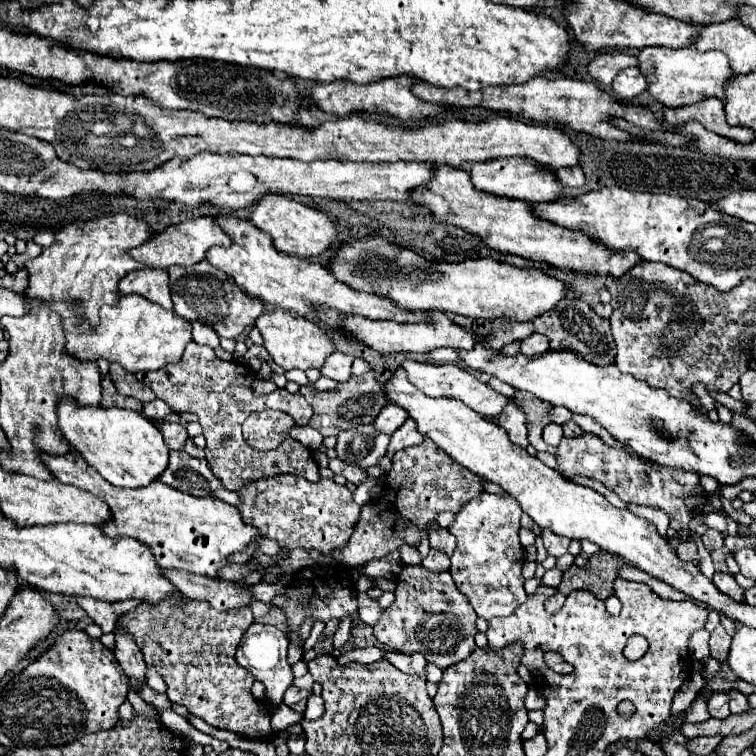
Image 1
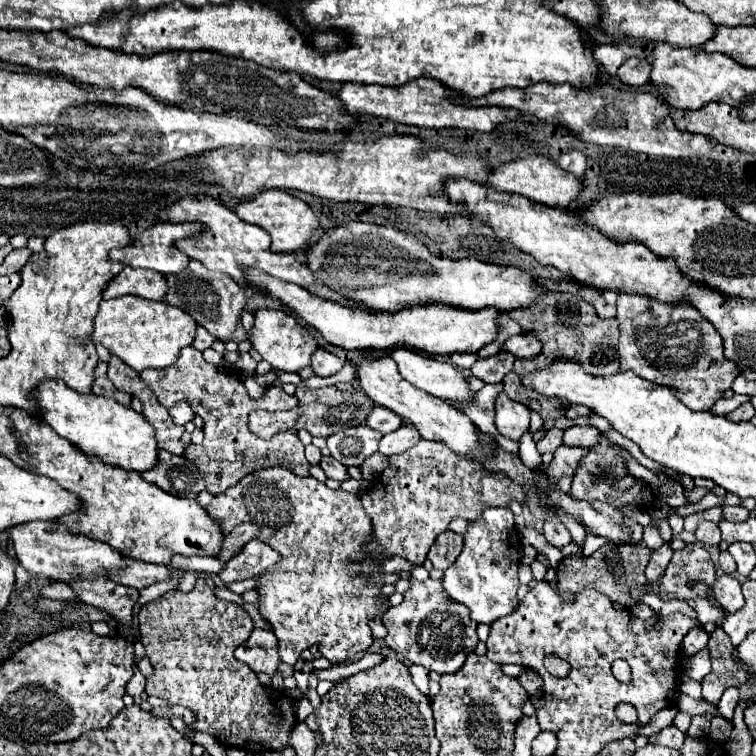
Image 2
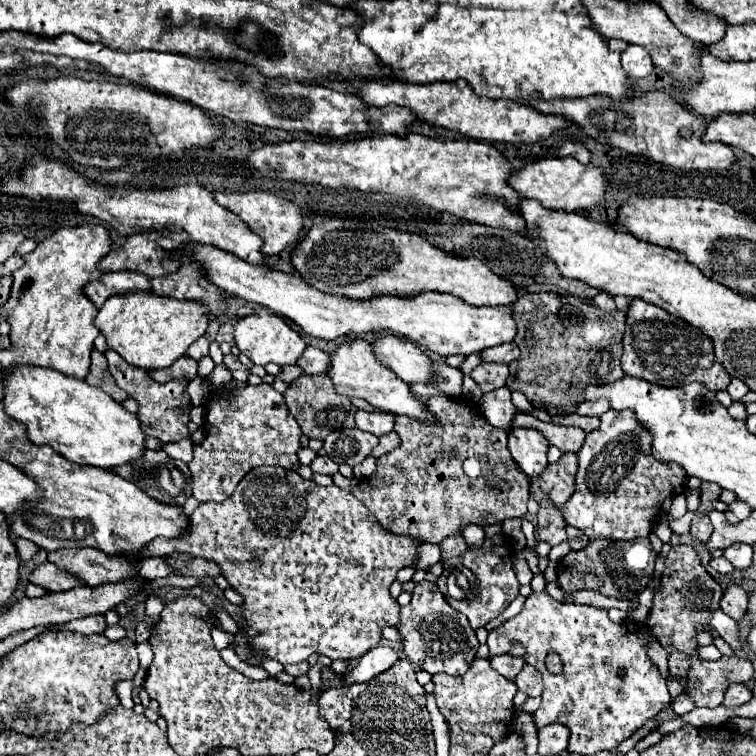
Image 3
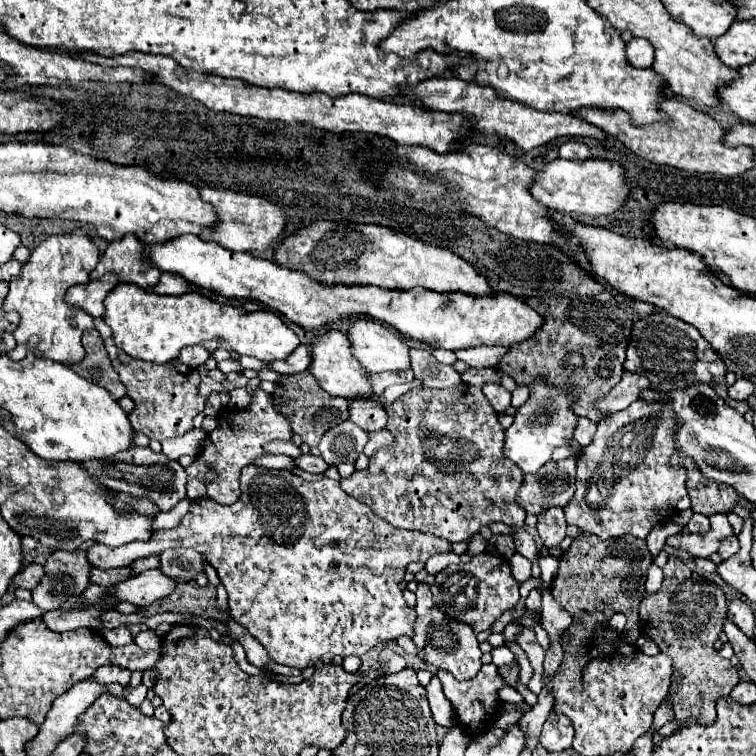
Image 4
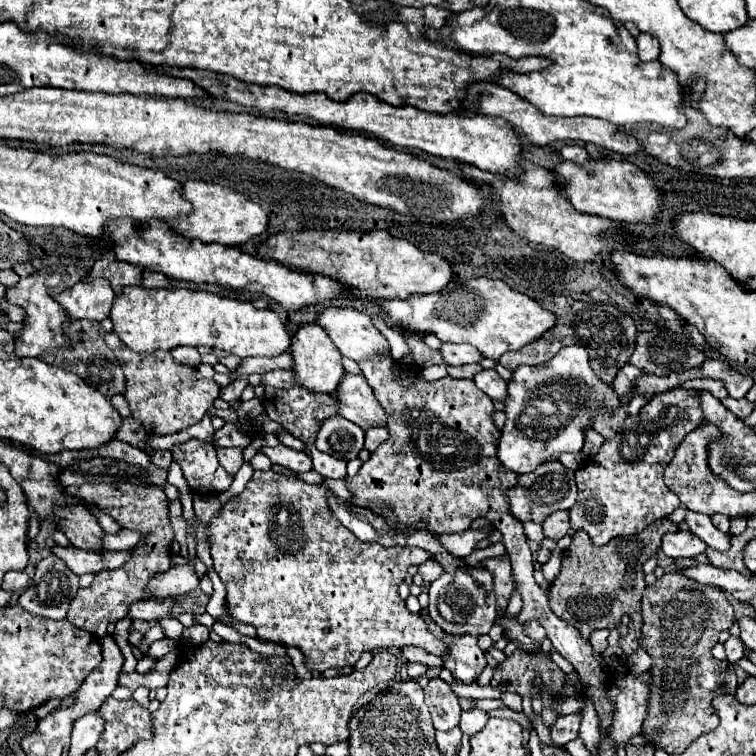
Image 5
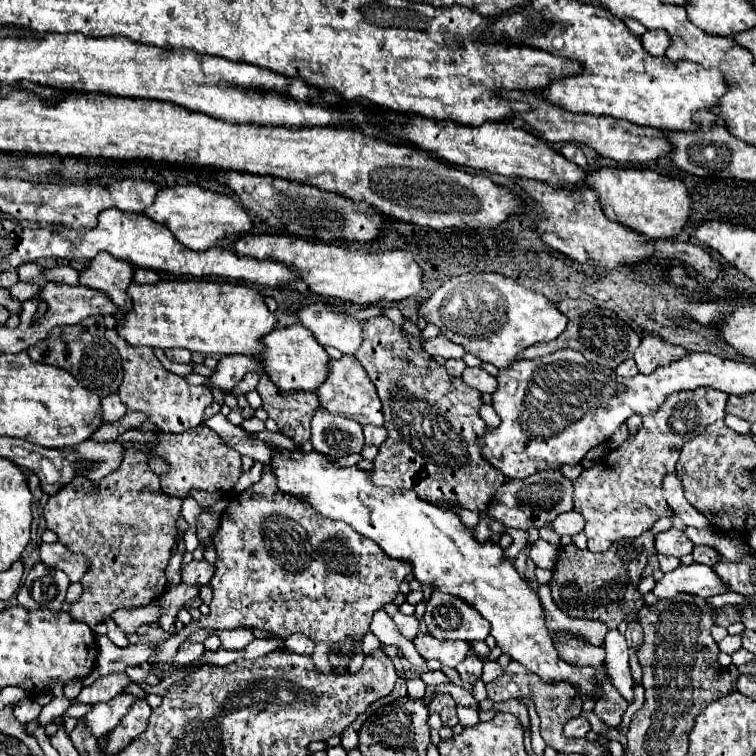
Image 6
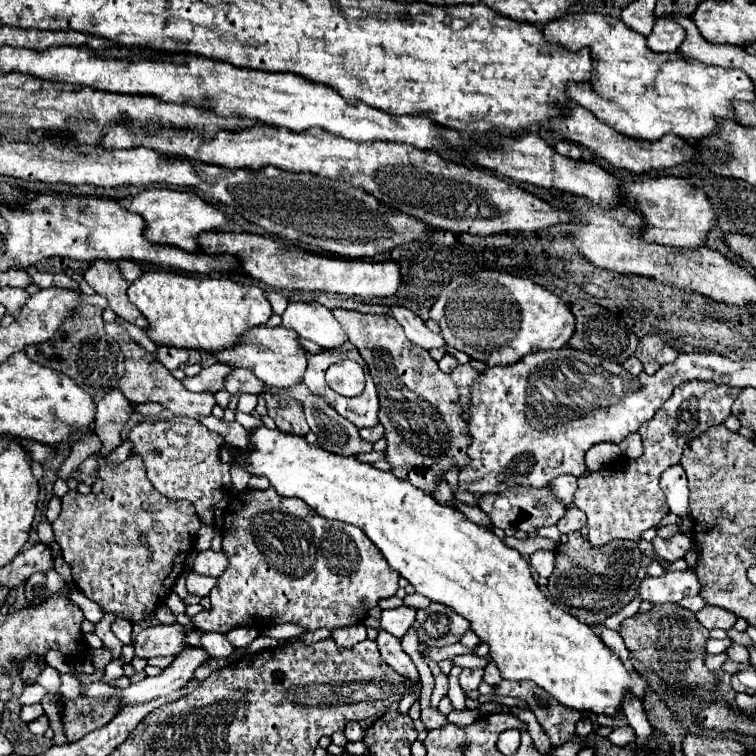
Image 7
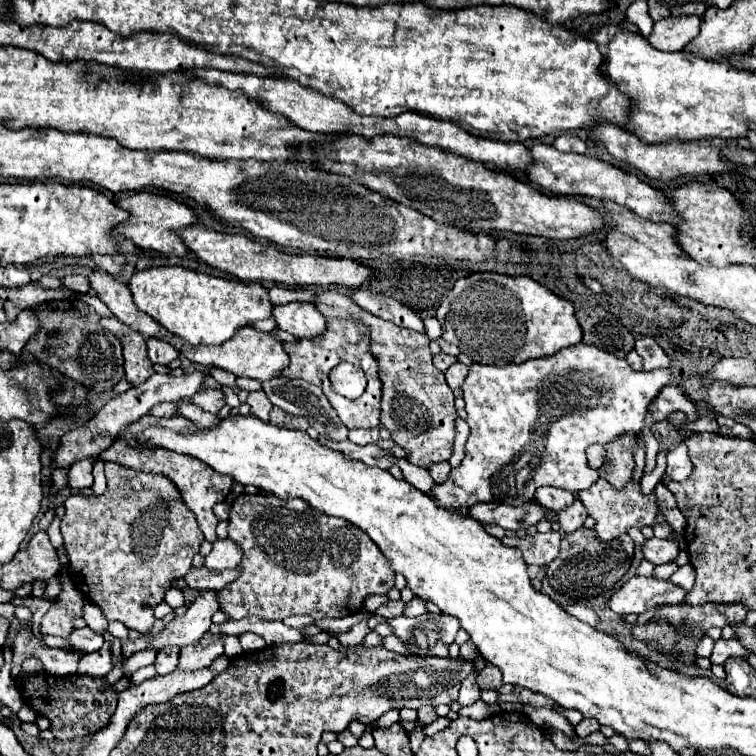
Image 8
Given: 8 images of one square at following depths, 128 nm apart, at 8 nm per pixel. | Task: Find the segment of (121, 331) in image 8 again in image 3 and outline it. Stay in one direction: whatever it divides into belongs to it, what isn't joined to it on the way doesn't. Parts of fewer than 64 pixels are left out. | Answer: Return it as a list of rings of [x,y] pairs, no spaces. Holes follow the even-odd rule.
[[[110,348],[104,354],[106,354],[108,366],[110,366],[110,374],[114,376],[116,384],[124,392],[128,392],[130,398],[134,398],[140,404],[138,418],[142,422],[142,428],[144,428],[146,436],[154,436],[154,438],[162,440],[164,444],[178,442],[178,440],[186,438],[188,436],[186,424],[188,424],[190,418],[188,418],[188,414],[184,414],[184,416],[174,414],[174,408],[178,408],[178,406],[190,406],[190,396],[186,392],[186,386],[182,386],[176,380],[172,380],[172,384],[154,384],[154,380],[148,376],[148,370],[132,368],[118,352],[112,352]]]

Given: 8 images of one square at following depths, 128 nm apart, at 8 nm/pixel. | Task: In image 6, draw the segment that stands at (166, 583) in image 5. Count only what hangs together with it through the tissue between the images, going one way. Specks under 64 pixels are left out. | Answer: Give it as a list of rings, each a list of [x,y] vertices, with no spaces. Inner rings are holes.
[[[192,560],[190,564],[184,564],[180,570],[182,582],[192,584],[192,586],[204,586],[210,582],[212,576],[214,576],[214,566],[210,566],[206,560],[202,562]]]

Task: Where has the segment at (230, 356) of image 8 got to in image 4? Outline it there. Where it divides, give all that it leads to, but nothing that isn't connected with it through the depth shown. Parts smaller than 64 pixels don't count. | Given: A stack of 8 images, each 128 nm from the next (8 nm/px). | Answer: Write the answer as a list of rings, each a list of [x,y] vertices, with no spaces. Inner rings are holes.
[[[330,330],[322,338],[318,338],[312,346],[312,366],[310,372],[316,376],[320,386],[330,394],[330,396],[342,396],[348,400],[354,398],[374,398],[372,382],[368,370],[356,360],[352,354],[352,344],[344,332]]]

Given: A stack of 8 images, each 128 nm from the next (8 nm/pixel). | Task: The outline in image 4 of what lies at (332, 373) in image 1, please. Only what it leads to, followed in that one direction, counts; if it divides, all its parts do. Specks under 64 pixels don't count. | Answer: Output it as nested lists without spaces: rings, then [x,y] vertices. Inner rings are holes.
[[[300,344],[296,348],[296,352],[292,352],[292,356],[288,356],[286,360],[272,362],[270,368],[280,372],[280,374],[298,374],[298,372],[308,370],[310,364],[312,364],[312,348]]]

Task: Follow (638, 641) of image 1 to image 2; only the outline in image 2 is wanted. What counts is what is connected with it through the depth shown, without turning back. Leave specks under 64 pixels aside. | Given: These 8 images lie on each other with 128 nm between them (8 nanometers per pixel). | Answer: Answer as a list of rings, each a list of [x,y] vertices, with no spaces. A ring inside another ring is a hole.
[[[618,659],[612,664],[612,672],[615,678],[622,683],[628,683],[631,679],[630,666],[623,659]]]

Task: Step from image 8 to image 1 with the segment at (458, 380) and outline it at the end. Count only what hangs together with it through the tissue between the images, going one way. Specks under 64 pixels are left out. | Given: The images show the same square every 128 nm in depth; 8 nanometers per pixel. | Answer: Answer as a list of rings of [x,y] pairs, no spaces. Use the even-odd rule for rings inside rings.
[[[508,404],[508,408],[504,408],[504,412],[498,416],[498,424],[508,432],[510,436],[510,442],[520,446],[520,448],[526,448],[528,446],[528,438],[526,438],[526,418],[524,414],[518,410],[518,406],[514,404]]]

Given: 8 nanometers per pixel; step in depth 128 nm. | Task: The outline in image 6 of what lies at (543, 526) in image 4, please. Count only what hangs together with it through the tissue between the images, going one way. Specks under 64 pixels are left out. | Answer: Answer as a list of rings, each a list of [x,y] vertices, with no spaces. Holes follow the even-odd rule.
[[[566,512],[566,514],[560,514],[560,516],[556,516],[556,520],[552,522],[552,528],[554,528],[554,532],[556,534],[560,534],[560,536],[572,536],[572,534],[578,534],[578,532],[582,532],[582,528],[584,528],[584,518],[578,514],[578,512]]]

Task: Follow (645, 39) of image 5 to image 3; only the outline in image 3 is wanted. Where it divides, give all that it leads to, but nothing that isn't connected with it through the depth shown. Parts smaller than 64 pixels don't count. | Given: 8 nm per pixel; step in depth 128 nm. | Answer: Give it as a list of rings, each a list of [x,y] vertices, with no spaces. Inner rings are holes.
[[[630,44],[628,50],[622,52],[622,68],[628,74],[628,78],[640,80],[640,78],[646,78],[654,70],[654,64],[648,52],[644,52],[644,48]]]

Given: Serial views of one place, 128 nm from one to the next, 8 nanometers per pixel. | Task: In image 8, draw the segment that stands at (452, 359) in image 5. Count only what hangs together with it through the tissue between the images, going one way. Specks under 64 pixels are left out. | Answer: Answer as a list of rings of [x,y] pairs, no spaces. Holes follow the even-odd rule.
[[[352,290],[350,298],[364,310],[368,310],[370,314],[382,318],[382,320],[390,320],[402,328],[410,328],[416,332],[424,332],[424,324],[422,318],[412,312],[408,306],[400,304],[398,300],[384,296],[384,294],[374,294],[368,290]]]

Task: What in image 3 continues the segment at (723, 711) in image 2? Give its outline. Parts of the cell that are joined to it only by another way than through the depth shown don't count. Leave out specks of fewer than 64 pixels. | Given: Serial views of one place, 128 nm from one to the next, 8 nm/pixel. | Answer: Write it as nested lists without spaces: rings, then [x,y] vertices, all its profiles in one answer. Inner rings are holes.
[[[730,684],[728,690],[726,690],[726,694],[724,694],[722,706],[736,708],[736,706],[746,704],[748,700],[752,700],[752,692],[744,684]]]

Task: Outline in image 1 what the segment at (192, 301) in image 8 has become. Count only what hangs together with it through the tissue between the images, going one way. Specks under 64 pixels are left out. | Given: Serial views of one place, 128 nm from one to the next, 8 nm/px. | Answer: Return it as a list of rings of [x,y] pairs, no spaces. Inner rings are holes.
[[[140,294],[120,296],[116,306],[102,306],[100,324],[94,330],[88,320],[82,320],[78,314],[66,314],[66,302],[52,304],[52,312],[62,318],[62,328],[66,332],[66,352],[70,356],[80,362],[96,362],[100,358],[118,362],[132,374],[158,370],[170,362],[180,360],[184,346],[192,340],[192,328],[188,320],[176,316],[174,310],[160,308],[160,304],[154,304]],[[270,310],[264,316],[256,320],[256,328],[260,330],[264,338],[264,346],[270,354],[270,358],[282,366],[284,370],[308,370],[308,368],[322,368],[324,360],[336,350],[336,344],[332,342],[330,334],[322,330],[316,322],[296,318],[286,310]]]

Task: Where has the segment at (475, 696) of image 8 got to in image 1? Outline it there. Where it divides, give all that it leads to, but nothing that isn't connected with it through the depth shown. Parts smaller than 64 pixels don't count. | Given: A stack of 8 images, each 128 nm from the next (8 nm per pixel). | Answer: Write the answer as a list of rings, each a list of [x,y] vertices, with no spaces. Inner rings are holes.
[[[420,564],[404,566],[394,596],[394,604],[382,612],[382,618],[372,628],[384,646],[404,654],[420,652],[442,670],[472,654],[476,648],[476,612],[472,612],[468,600],[458,592],[448,570],[430,572]]]

